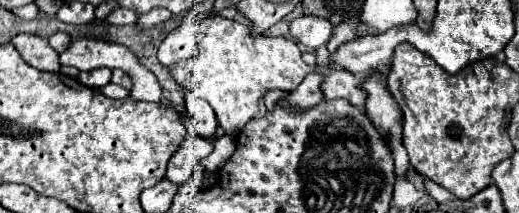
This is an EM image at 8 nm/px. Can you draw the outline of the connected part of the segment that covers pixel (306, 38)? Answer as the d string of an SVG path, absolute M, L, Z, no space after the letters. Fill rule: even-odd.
M299 16L289 22L291 38L307 50L317 50L325 46L333 36L333 28L335 26L327 18L317 16Z

